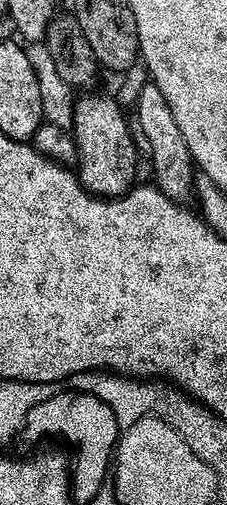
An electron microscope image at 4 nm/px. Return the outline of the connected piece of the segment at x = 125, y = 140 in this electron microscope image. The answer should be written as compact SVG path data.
M93 92L82 93L73 104L71 133L77 145L75 173L80 178L81 185L90 194L96 194L99 198L119 198L133 189L138 181L138 139L131 129L130 119L129 122L125 119L126 111L112 93L111 95L89 93Z

